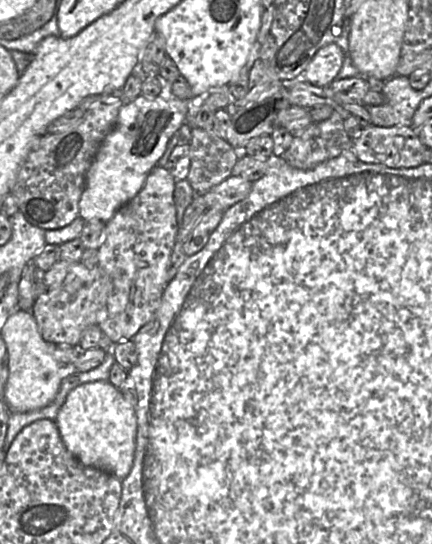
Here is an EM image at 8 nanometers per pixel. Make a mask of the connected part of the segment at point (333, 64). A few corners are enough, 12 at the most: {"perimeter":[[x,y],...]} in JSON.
{"perimeter":[[335,43],[322,47],[302,80],[328,87],[343,64]]}

